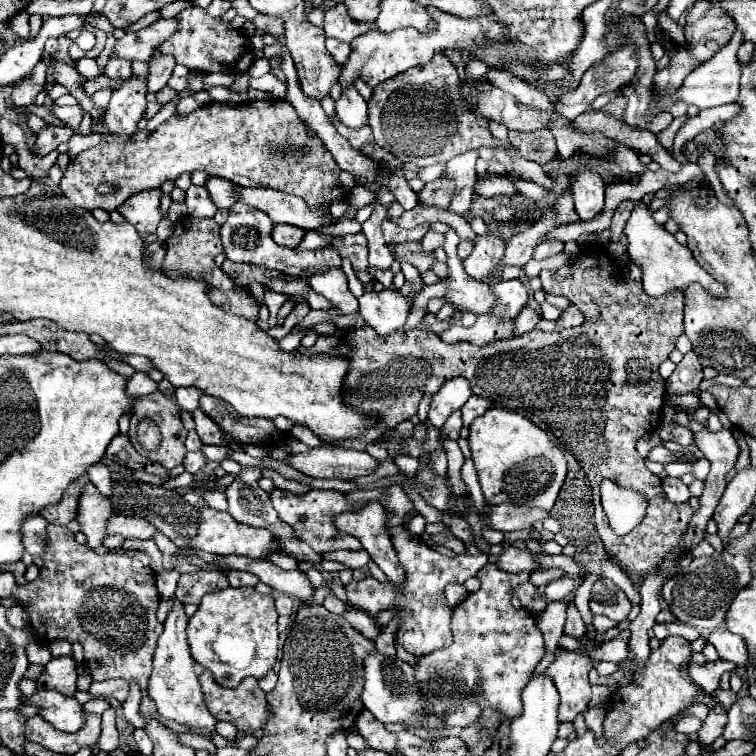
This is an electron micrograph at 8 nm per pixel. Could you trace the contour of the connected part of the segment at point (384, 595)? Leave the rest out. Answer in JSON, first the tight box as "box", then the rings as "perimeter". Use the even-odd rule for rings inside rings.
{"box":[346,484,488,656],"perimeter":[[[400,484],[388,486],[388,492],[386,492],[386,496],[380,498],[380,504],[386,510],[386,518],[388,518],[386,526],[390,528],[388,532],[392,536],[392,542],[398,552],[398,560],[406,572],[406,578],[402,584],[394,584],[394,582],[382,584],[372,576],[366,576],[358,582],[350,582],[346,586],[348,600],[354,606],[358,606],[362,612],[366,612],[370,618],[376,618],[382,610],[396,608],[396,616],[400,618],[398,644],[402,644],[406,648],[406,652],[410,652],[412,656],[422,656],[422,654],[430,654],[434,650],[446,648],[452,642],[450,624],[452,624],[454,612],[446,602],[444,588],[450,582],[464,584],[468,578],[476,576],[476,572],[488,562],[488,554],[478,554],[478,556],[462,554],[462,556],[448,558],[448,556],[442,556],[440,552],[436,552],[434,548],[426,546],[420,536],[412,534],[406,528],[408,520],[416,512],[416,508]]]}

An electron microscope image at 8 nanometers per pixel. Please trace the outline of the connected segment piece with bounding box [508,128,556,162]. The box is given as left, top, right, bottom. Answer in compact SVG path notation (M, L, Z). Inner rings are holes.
M548 128L534 130L534 132L508 132L508 136L510 136L510 142L520 150L542 148L542 162L548 162L556 156L556 142Z

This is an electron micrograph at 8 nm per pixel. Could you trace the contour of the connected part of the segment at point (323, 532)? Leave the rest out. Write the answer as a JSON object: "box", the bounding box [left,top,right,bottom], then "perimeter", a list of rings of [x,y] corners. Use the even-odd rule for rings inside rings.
{"box":[270,490,360,554],"perimeter":[[[274,490],[270,494],[274,508],[278,510],[280,520],[284,520],[286,524],[292,526],[294,536],[302,542],[306,542],[310,548],[314,548],[316,552],[324,554],[324,552],[334,552],[334,550],[360,550],[360,542],[354,536],[348,536],[340,530],[336,530],[334,526],[334,516],[338,512],[346,512],[350,510],[350,504],[346,502],[346,496],[342,492],[334,492],[334,490],[310,490],[306,494],[292,494],[286,490]]]}

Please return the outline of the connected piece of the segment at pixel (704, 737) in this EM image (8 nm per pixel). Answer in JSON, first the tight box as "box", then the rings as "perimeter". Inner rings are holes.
{"box":[698,708,726,746],"perimeter":[[[708,708],[708,710],[710,710],[710,714],[708,714],[708,718],[704,720],[704,724],[702,724],[698,736],[700,736],[700,742],[704,742],[704,744],[710,746],[710,744],[712,744],[718,736],[722,736],[722,732],[724,732],[726,712],[724,712],[724,708]]]}

